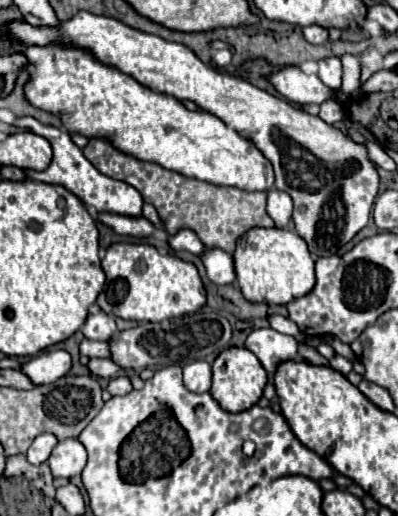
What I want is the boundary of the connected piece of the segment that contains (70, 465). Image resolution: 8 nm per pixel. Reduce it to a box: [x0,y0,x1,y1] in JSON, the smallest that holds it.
[48,440,86,478]

